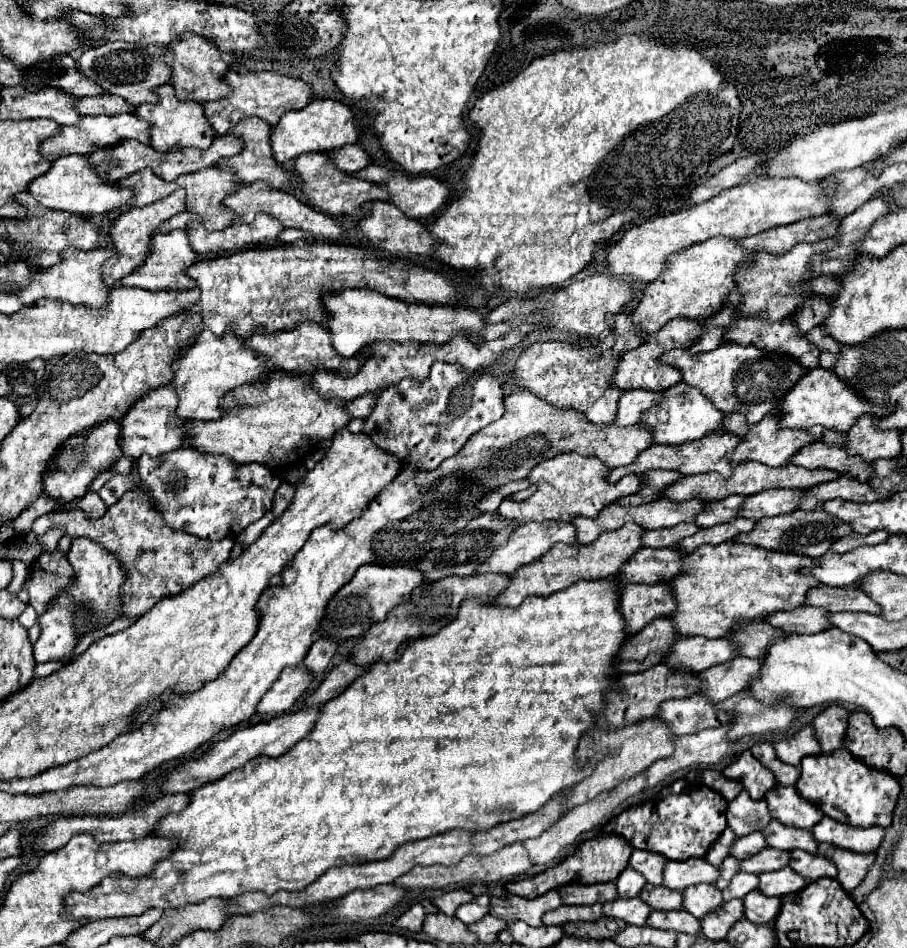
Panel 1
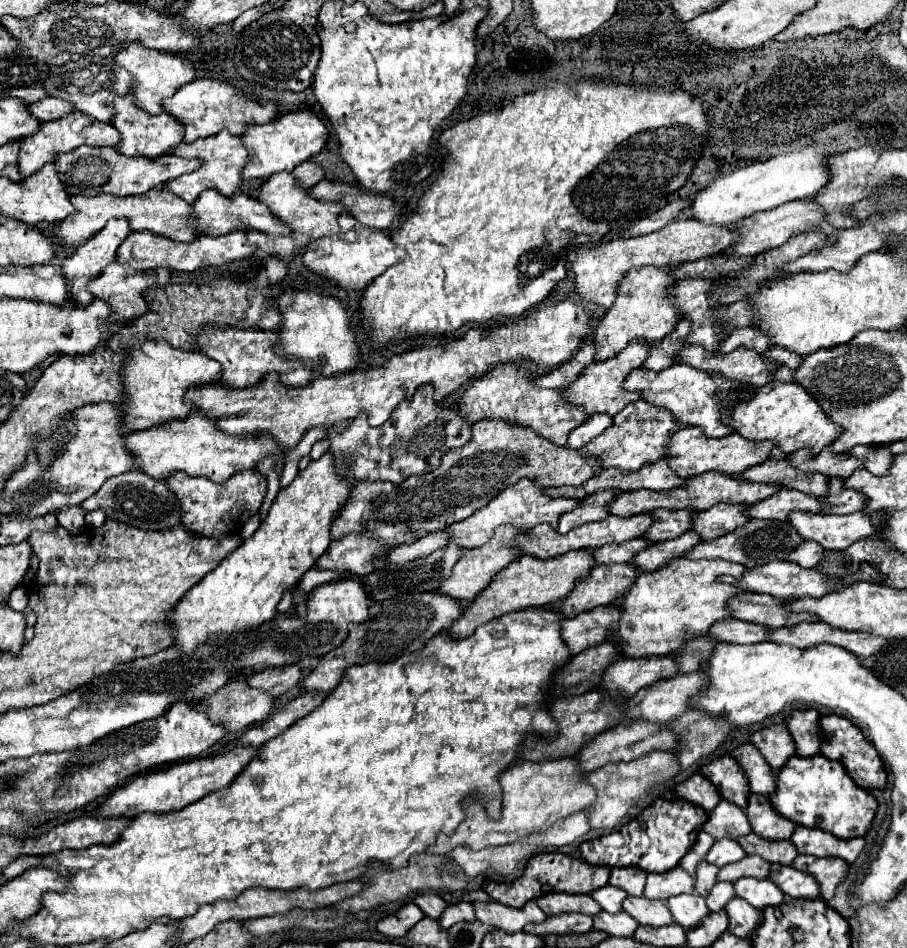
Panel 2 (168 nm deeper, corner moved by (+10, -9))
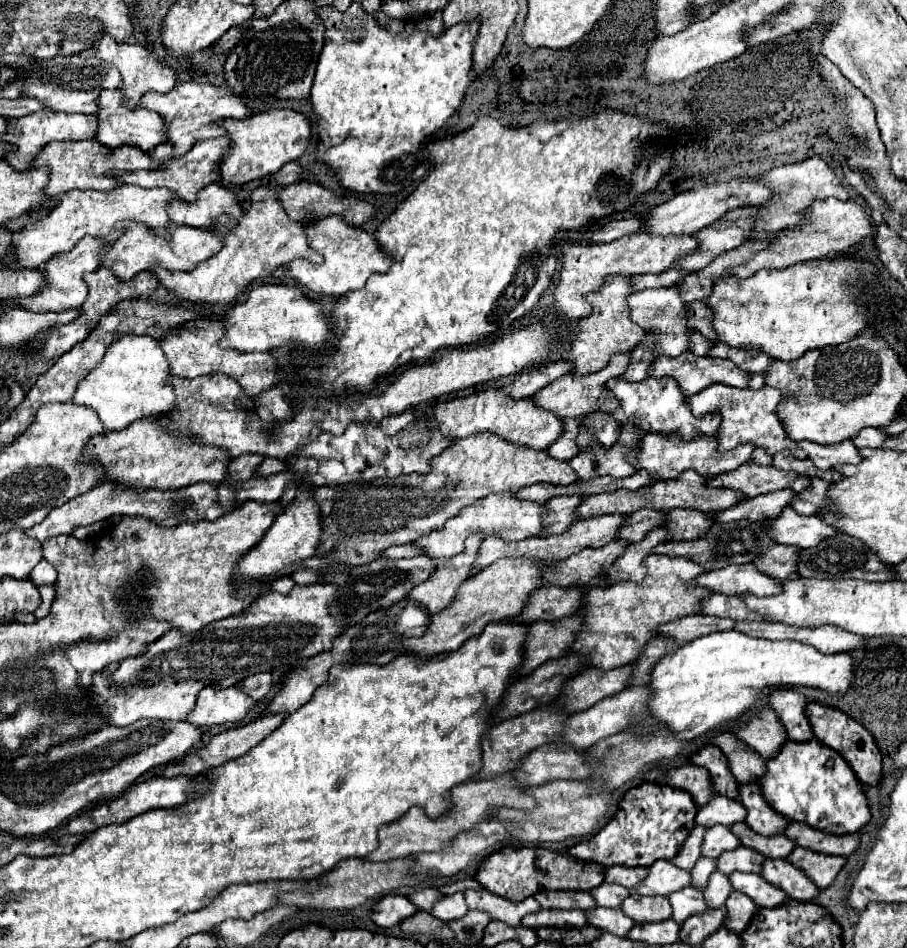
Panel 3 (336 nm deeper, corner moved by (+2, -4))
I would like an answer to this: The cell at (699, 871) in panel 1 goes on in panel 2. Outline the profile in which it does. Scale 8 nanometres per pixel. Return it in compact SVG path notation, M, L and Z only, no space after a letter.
M673 868L663 874L647 874L647 884L645 884L645 896L647 898L659 898L667 900L675 894L683 892L693 892L695 880L683 870L683 868Z

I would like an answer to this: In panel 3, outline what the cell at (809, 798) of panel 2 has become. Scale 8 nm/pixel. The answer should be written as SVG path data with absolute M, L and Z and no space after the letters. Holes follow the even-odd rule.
M787 739L779 753L767 761L765 775L757 781L765 801L789 821L807 823L825 833L845 835L857 833L869 819L869 807L863 793L863 787L847 761L833 751L831 747L811 739L807 743L795 743ZM827 759L835 761L833 769L827 769Z

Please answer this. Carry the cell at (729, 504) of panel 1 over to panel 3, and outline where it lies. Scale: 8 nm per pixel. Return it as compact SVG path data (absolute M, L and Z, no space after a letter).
M639 509L631 515L627 515L627 523L623 523L623 527L619 529L619 541L627 541L627 543L635 543L639 539L643 539L643 535L655 527L659 527L665 519L663 511L655 511L655 509Z

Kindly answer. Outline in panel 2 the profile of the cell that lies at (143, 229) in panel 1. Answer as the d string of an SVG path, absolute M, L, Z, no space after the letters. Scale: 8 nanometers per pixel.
M109 220L107 226L103 230L99 230L95 236L91 236L83 246L79 246L75 250L73 256L69 256L65 262L63 262L63 274L67 276L71 288L69 288L69 296L73 300L73 304L81 304L81 306L87 306L95 300L95 296L91 296L91 292L87 290L87 284L91 280L95 280L95 276L99 276L99 272L103 272L103 268L107 268L107 264L115 262L115 254L117 254L117 248L119 244L129 236L131 228L129 228L129 220Z

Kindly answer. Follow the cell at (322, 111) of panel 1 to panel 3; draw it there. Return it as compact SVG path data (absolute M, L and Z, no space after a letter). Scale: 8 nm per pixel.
M269 109L253 113L251 117L245 119L223 119L217 121L217 125L227 129L227 137L233 145L219 165L221 185L225 187L243 185L253 179L277 173L285 163L295 161L305 153L311 137L311 123L307 115L297 113L293 109Z

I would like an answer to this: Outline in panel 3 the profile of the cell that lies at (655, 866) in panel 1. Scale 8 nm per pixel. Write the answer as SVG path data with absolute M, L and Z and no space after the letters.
M607 867L605 869L605 883L617 883L627 889L633 889L647 877L647 867Z

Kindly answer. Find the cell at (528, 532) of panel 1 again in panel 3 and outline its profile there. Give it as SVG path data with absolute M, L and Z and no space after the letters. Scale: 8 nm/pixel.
M471 535L465 541L463 553L447 559L443 565L439 565L439 569L431 571L429 579L423 581L421 585L415 585L411 591L407 591L405 597L427 607L429 615L435 615L437 611L447 607L459 585L473 575L471 565L477 557L477 549L481 541L483 539L479 535Z

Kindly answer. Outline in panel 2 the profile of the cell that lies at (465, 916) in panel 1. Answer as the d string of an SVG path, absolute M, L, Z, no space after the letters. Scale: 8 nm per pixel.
M459 902L459 904L453 904L449 906L441 918L439 918L439 924L443 928L451 928L453 924L457 922L473 922L475 920L475 912L473 912L473 904L469 902Z

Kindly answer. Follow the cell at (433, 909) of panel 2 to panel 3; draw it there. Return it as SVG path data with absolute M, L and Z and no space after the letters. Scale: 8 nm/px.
M425 887L425 889L421 889L421 891L415 891L415 893L407 895L407 899L409 899L415 907L425 909L425 911L431 911L433 905L435 905L435 901L439 901L439 895L441 895L441 893L439 893L437 889Z

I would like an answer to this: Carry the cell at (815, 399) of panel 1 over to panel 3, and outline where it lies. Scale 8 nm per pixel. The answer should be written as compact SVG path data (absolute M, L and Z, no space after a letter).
M717 383L717 385L711 385L711 387L691 395L689 399L691 399L691 411L695 411L695 415L707 415L707 411L719 411L721 425L719 425L719 433L715 435L717 451L735 449L739 443L751 443L755 447L763 447L771 455L777 451L789 449L793 453L793 457L797 457L797 459L807 457L797 447L797 443L785 435L785 429L775 413L777 403L781 401L781 393L777 389L763 387L763 389L751 391L751 389L735 389L735 387Z

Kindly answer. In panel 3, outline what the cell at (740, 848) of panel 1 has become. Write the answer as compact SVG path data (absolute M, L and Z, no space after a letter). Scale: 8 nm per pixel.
M709 827L707 835L703 839L701 855L717 859L723 851L731 851L739 845L741 845L739 839L729 831L729 827Z

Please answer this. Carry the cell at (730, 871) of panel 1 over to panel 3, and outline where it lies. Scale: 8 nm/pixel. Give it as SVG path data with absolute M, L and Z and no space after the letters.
M701 857L693 871L691 871L691 885L695 889L705 889L707 887L707 879L709 875L715 871L715 859L707 859L707 857Z

